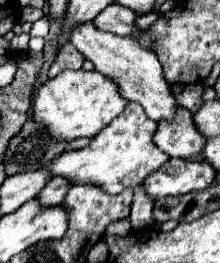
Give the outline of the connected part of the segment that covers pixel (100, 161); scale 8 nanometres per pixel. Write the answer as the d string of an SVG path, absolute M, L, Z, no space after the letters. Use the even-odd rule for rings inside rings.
M128 103L126 109L116 119L112 119L112 123L108 123L90 141L88 147L78 151L64 151L48 165L48 171L52 177L70 179L72 185L96 185L108 195L118 195L126 187L140 185L142 179L150 175L150 171L156 171L162 163L170 159L164 151L154 145L154 131L156 123L146 117L144 109L138 103Z

